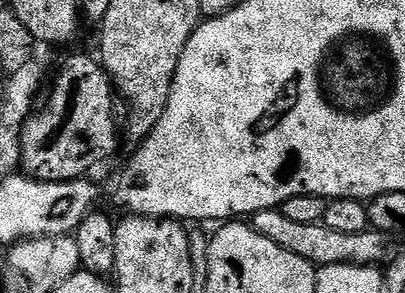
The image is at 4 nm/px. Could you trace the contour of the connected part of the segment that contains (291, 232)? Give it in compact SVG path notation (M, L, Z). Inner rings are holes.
M280 209L255 213L251 216L251 226L254 231L267 237L267 241L275 241L275 245L279 245L279 249L287 249L287 253L295 253L295 257L303 257L308 263L312 263L318 268L340 263L358 263L367 267L380 264L380 259L385 255L387 237L381 231L370 229L354 235L338 233L327 229L322 222L315 225L302 225L302 223L290 221L288 217L283 217Z

